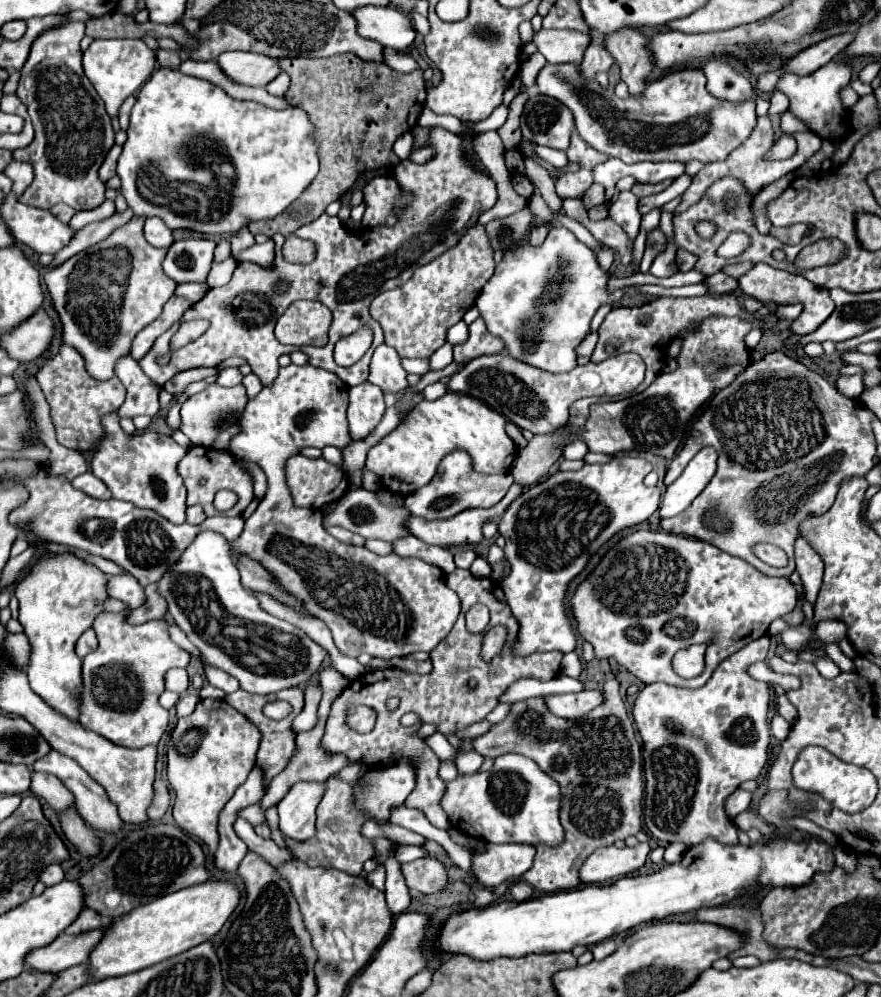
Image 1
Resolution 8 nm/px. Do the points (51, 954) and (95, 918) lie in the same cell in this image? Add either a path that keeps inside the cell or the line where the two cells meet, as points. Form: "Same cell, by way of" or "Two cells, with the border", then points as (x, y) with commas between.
Two cells, with the border (64, 932), (66, 933), (66, 935), (74, 936), (81, 935), (82, 933), (87, 933), (88, 931), (103, 928)

